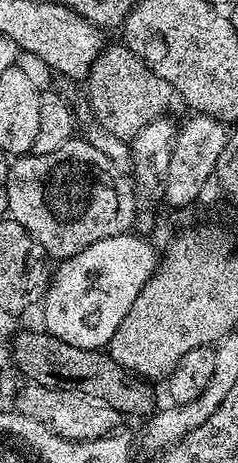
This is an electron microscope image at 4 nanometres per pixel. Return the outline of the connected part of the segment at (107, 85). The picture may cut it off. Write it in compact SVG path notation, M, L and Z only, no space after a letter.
M124 43L106 46L95 58L89 71L89 108L95 119L101 123L101 132L115 134L115 138L126 142L132 141L143 126L166 115L175 101L173 88L149 69L143 61Z

